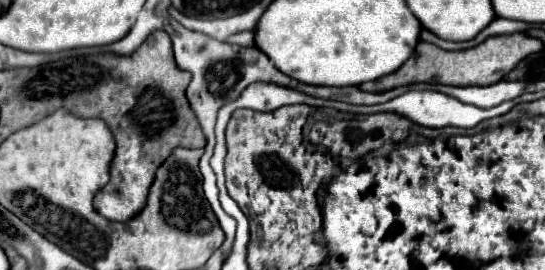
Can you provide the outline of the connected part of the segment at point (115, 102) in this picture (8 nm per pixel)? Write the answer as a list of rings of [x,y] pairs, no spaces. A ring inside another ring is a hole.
[[[165,31],[151,33],[131,55],[67,55],[67,67],[63,67],[67,95],[63,95],[63,103],[77,117],[103,119],[117,143],[109,165],[111,179],[93,199],[97,213],[109,221],[129,221],[145,207],[155,171],[175,147],[205,147],[207,139],[185,97],[189,81],[191,73],[175,65],[171,39]]]

